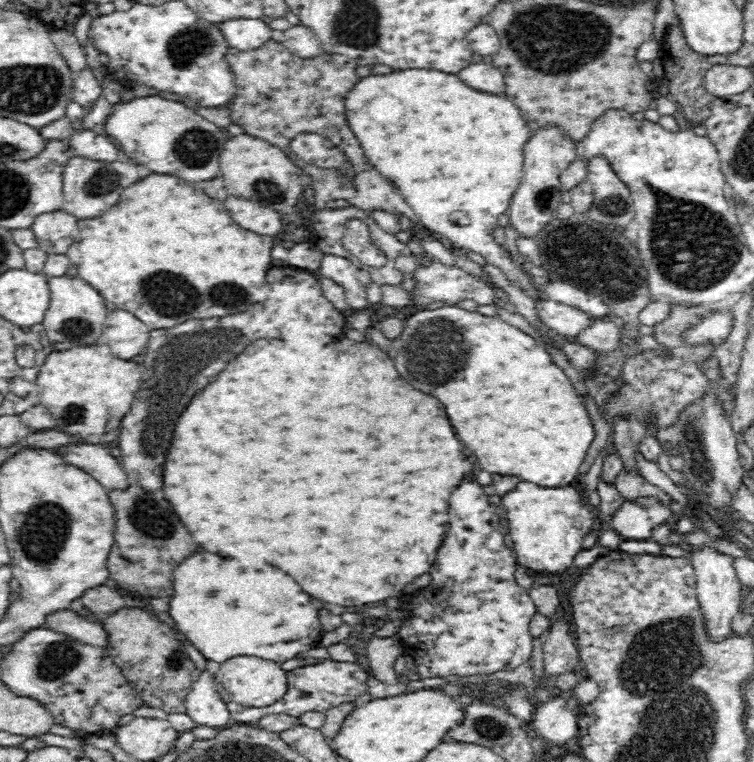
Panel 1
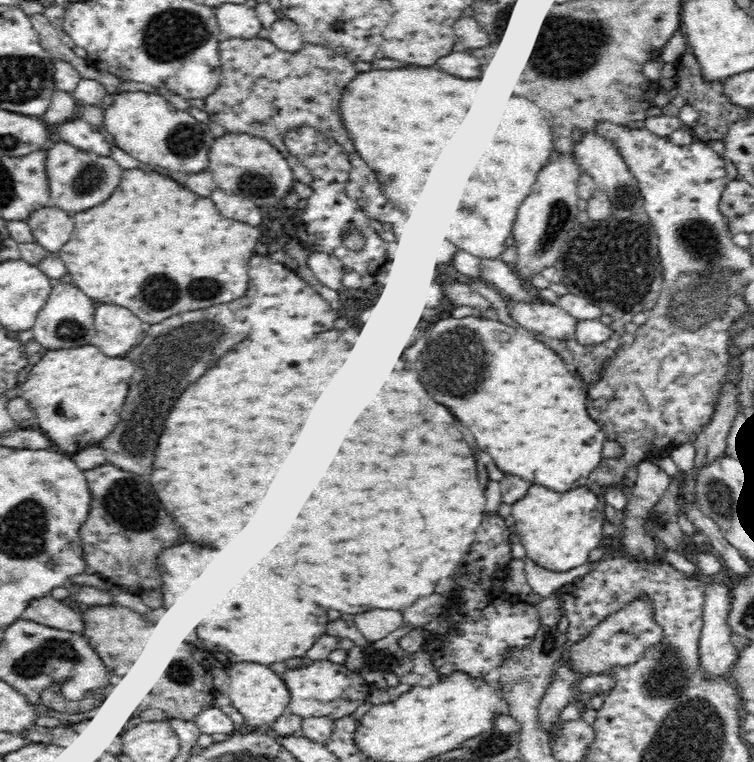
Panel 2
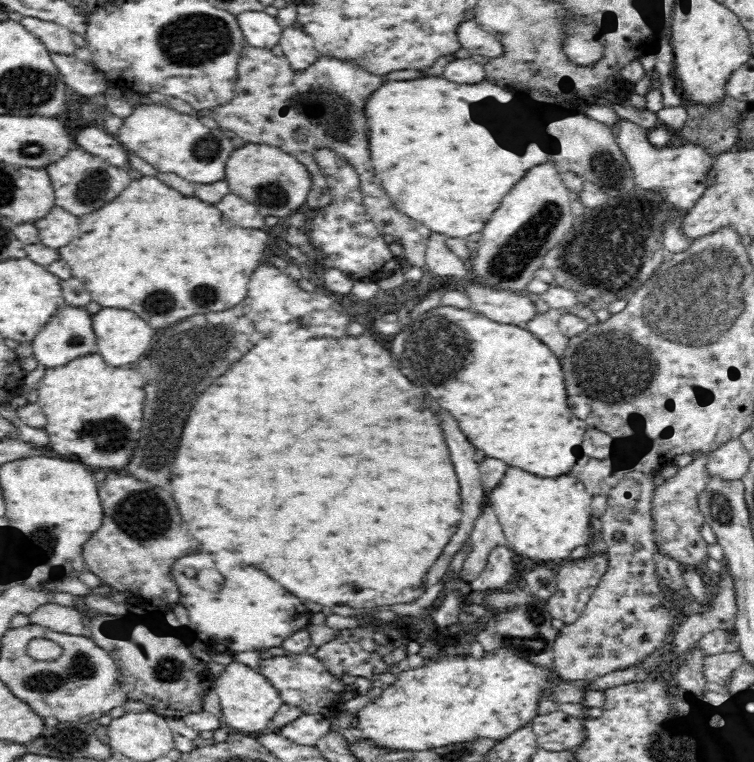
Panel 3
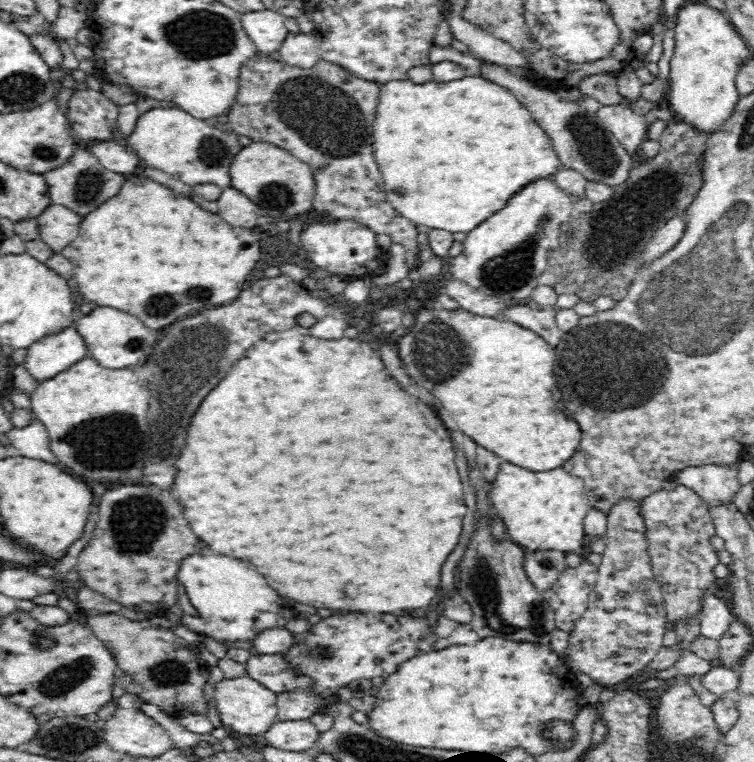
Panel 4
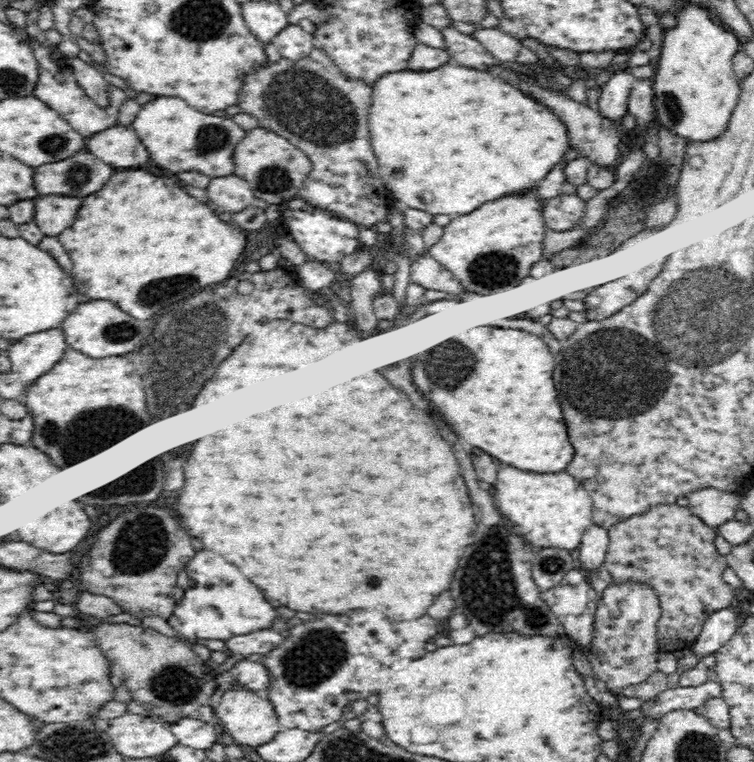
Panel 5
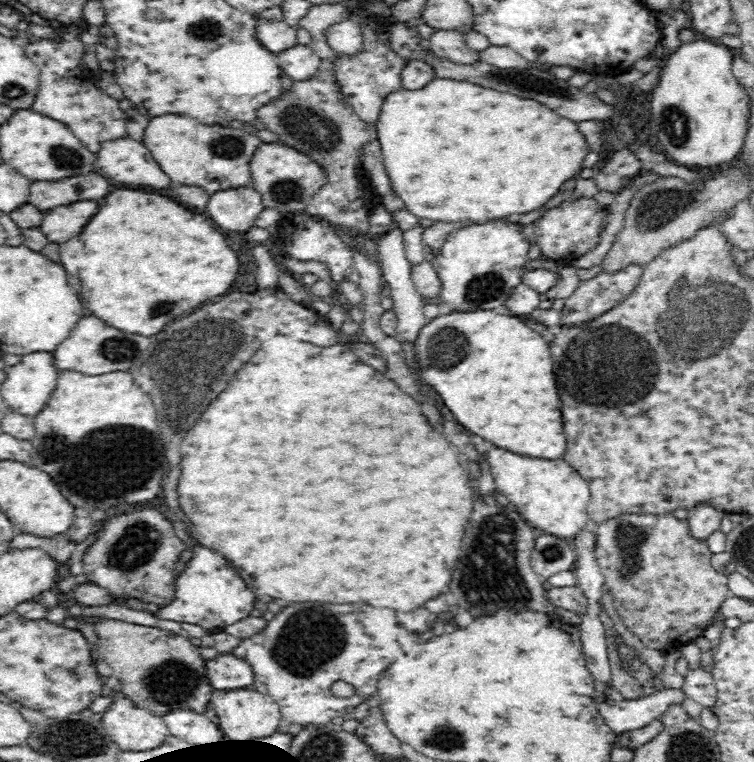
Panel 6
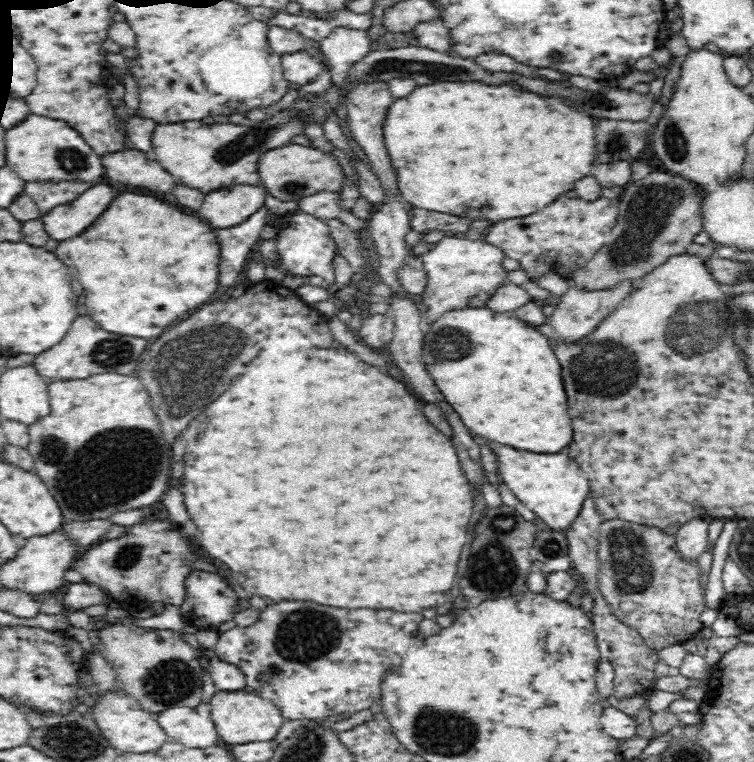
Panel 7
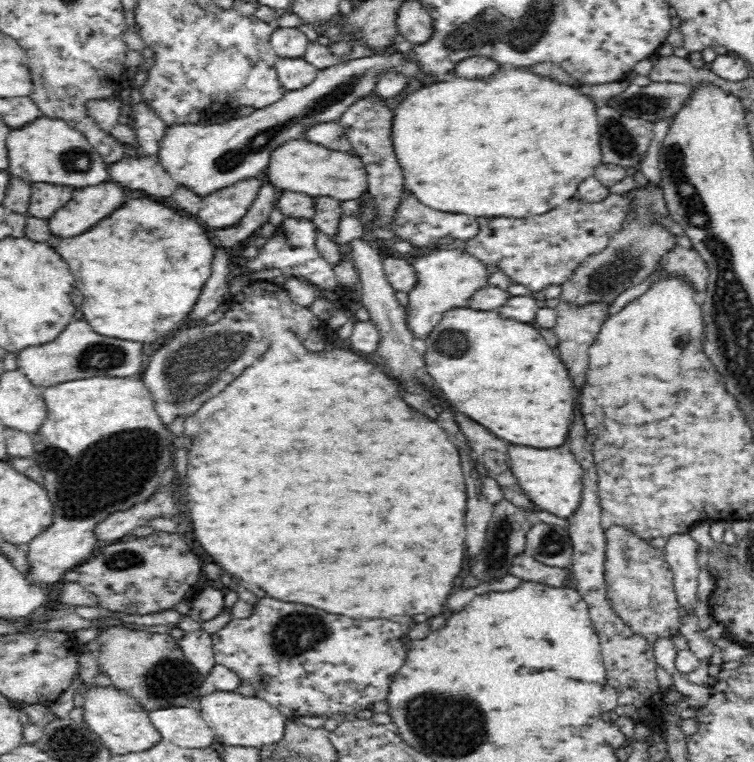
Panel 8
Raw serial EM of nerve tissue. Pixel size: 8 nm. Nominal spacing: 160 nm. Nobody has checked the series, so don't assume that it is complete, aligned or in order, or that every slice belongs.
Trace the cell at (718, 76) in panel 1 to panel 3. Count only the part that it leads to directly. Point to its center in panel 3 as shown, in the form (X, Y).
(745, 85)

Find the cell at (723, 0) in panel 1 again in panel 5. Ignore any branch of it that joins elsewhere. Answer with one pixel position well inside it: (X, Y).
(696, 89)

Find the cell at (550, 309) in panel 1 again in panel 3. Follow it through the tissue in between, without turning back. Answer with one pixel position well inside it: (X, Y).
(504, 307)

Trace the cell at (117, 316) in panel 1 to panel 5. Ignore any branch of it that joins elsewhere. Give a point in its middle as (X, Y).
(97, 330)

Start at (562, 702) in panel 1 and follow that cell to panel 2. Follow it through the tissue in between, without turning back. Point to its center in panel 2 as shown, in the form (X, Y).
(573, 737)

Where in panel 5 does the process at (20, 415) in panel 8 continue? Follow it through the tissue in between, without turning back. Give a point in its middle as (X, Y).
(32, 357)

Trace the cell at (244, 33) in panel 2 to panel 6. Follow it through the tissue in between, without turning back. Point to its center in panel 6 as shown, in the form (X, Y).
(278, 37)

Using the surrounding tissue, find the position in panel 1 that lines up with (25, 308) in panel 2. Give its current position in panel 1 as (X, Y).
(31, 311)

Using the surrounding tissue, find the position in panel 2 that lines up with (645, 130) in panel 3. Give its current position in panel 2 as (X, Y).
(657, 137)

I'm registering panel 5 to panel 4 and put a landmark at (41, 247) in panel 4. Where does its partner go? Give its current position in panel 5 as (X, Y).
(36, 235)

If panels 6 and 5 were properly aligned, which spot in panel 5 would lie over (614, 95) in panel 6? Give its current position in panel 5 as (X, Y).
(610, 85)

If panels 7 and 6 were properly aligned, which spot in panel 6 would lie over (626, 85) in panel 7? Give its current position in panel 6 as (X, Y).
(626, 85)

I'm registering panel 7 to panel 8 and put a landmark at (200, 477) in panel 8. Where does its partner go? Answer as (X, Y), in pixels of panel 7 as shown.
(200, 477)

